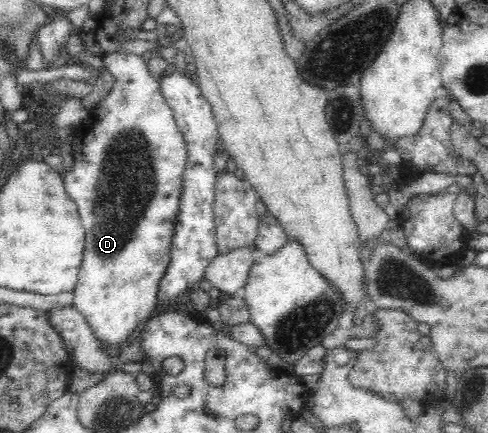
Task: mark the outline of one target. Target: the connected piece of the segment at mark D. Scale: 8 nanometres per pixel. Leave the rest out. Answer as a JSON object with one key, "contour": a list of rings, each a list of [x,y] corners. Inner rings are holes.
{"contour":[[[106,53],[101,57],[103,64],[110,74],[114,76],[110,94],[100,102],[100,104],[89,110],[89,116],[86,117],[75,128],[75,141],[73,142],[74,166],[72,169],[63,174],[62,184],[68,196],[74,200],[78,207],[80,215],[80,223],[86,230],[86,242],[84,244],[84,252],[82,262],[78,272],[78,282],[72,293],[73,306],[85,317],[86,323],[90,326],[90,331],[99,341],[101,347],[106,351],[115,353],[123,346],[127,345],[132,339],[132,333],[141,322],[148,321],[157,309],[157,293],[158,282],[166,270],[166,264],[170,262],[170,242],[172,242],[172,234],[174,234],[174,222],[176,222],[176,214],[178,214],[178,198],[180,198],[180,188],[182,186],[182,172],[186,164],[186,145],[182,139],[182,133],[178,131],[174,115],[170,106],[161,94],[158,78],[152,76],[148,71],[147,56],[141,57],[134,54],[126,53]]]}

